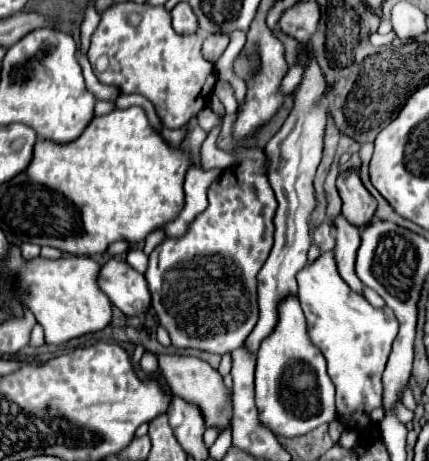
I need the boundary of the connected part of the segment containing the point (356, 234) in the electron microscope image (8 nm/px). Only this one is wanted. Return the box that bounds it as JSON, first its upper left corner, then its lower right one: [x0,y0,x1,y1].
[334,215,364,295]

